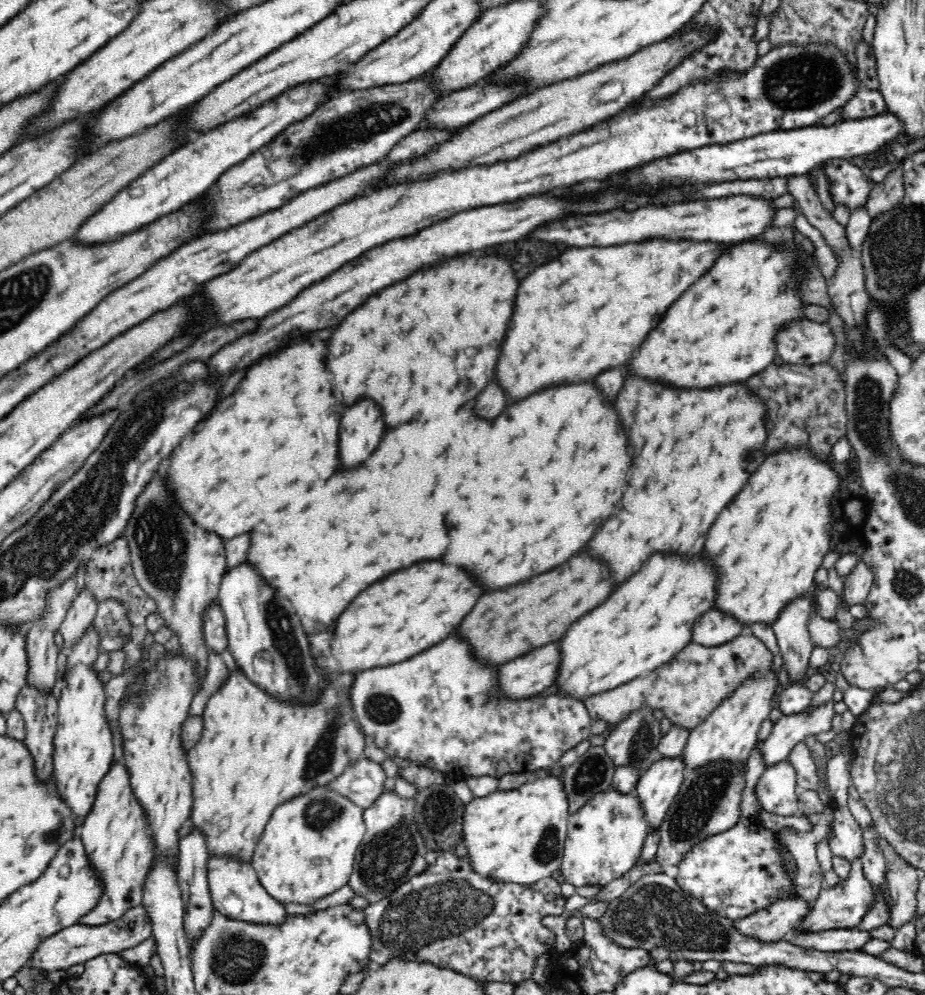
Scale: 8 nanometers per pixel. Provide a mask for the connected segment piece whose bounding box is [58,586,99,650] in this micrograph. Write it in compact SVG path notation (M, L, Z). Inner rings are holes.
M86 586L74 598L65 619L58 628L63 636L64 650L72 648L82 638L82 634L90 628L97 613L98 605L99 603L93 597L93 594L89 593Z

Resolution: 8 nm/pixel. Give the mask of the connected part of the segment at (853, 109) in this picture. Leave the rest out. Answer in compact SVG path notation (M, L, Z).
M860 89L858 92L847 100L842 106L842 112L839 122L842 120L862 120L862 118L872 118L882 114L887 110L887 106L878 90Z

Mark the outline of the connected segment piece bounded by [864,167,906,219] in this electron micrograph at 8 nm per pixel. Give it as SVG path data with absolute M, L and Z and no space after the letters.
M897 167L890 171L882 182L874 184L864 207L870 218L878 218L880 214L886 214L888 210L898 206L904 194L906 191L903 185L903 170Z

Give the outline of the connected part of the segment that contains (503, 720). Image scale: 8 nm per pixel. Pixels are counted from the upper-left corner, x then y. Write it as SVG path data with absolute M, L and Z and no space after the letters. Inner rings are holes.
M448 636L446 640L442 640L440 644L424 650L422 654L394 664L394 666L386 666L386 668L374 668L368 672L362 672L356 676L354 686L350 690L350 700L353 704L356 717L360 728L364 732L369 741L374 742L376 746L384 751L387 756L399 757L404 760L422 763L424 766L435 768L447 776L450 781L462 781L468 777L490 776L496 779L502 779L509 773L518 772L538 772L538 770L551 770L558 764L560 758L568 750L578 746L584 740L588 740L591 734L591 718L588 709L582 700L576 700L569 694L556 693L551 689L546 690L544 693L534 694L530 698L522 698L522 700L512 700L499 696L497 692L497 674L496 670L488 668L488 666L480 666L474 656L470 654L468 644L460 642L456 636Z

